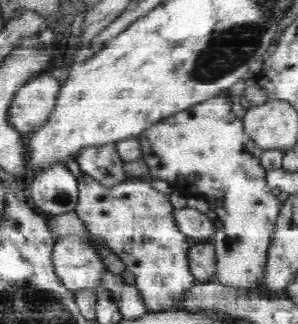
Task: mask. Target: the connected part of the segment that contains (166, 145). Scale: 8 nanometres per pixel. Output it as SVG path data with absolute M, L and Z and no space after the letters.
M226 93L207 103L198 104L191 111L180 112L175 118L164 120L151 130L145 131L139 138L143 149L142 160L149 165L152 178L193 186L203 182L203 188L207 192L203 198L207 198L210 209L218 215L215 221L218 229L211 240L217 255L214 282L226 290L257 291L260 295L267 295L268 252L280 214L281 202L265 183L267 172L259 166L261 148L246 136L243 121L237 119L231 111L234 99Z

